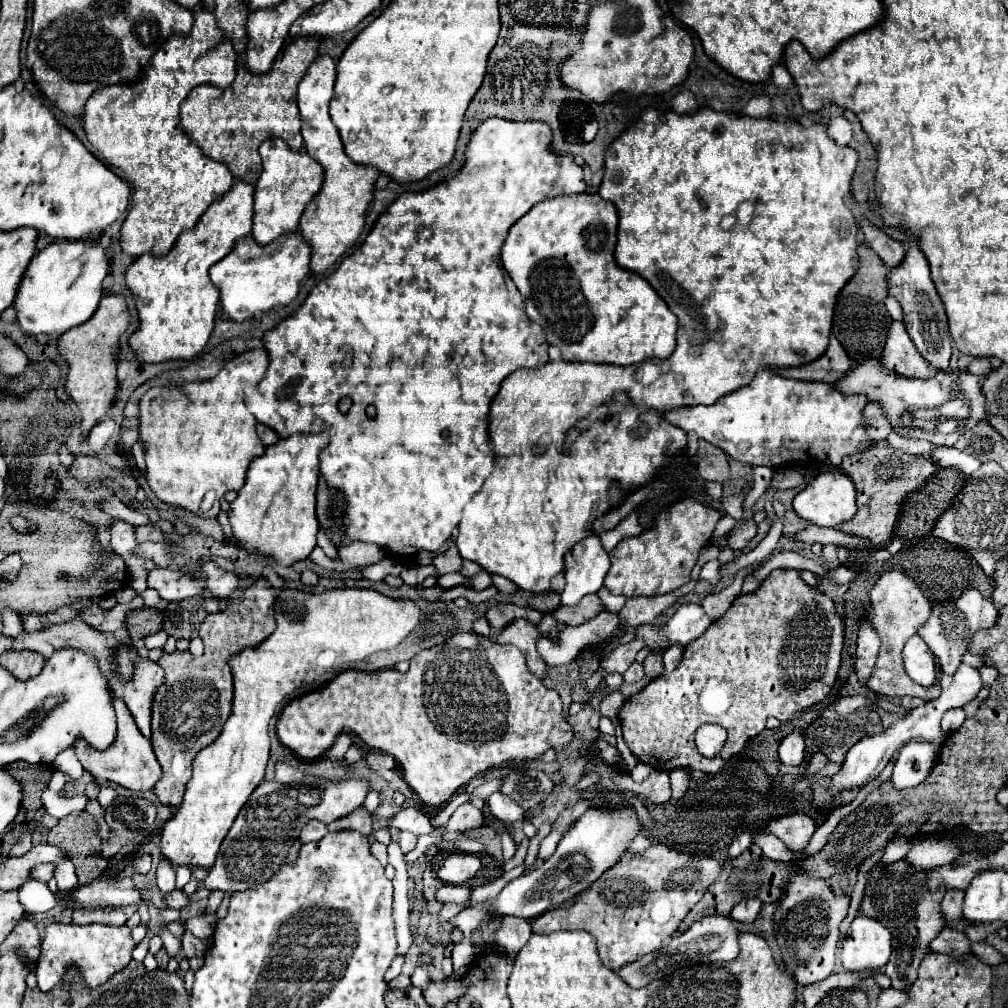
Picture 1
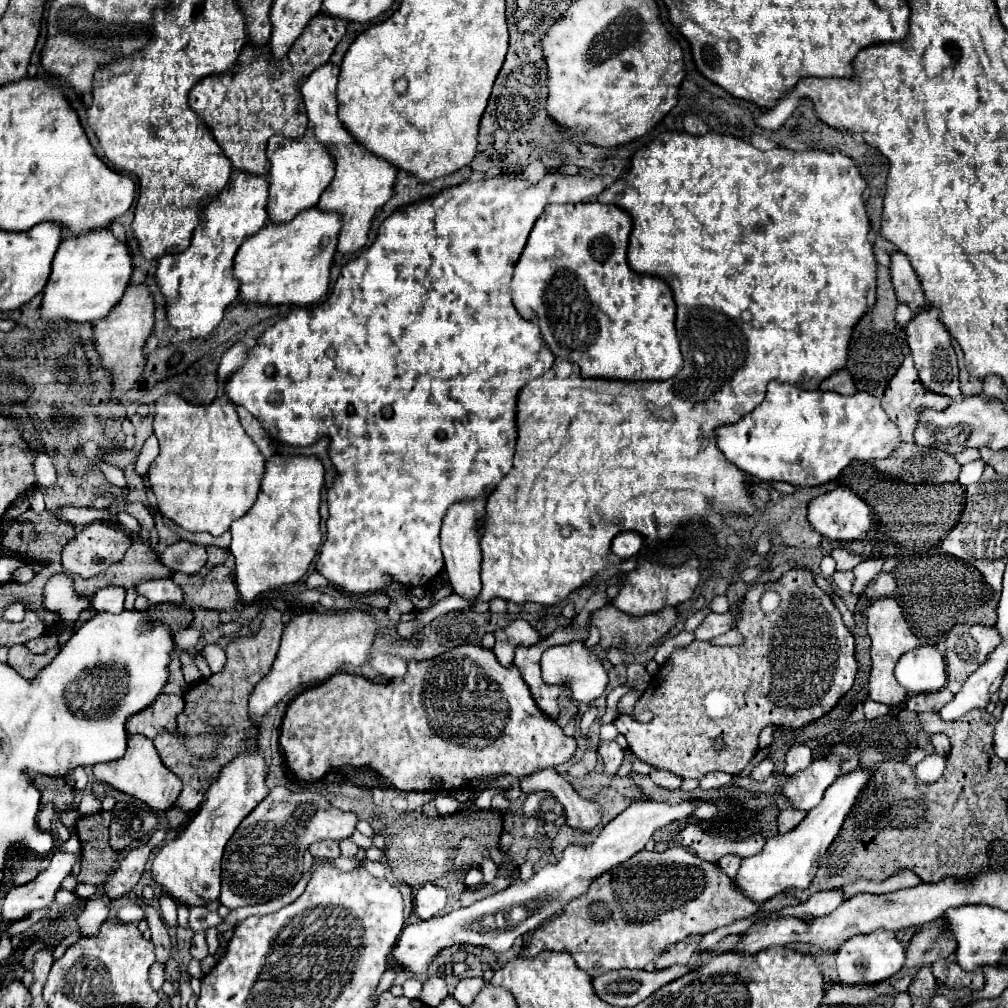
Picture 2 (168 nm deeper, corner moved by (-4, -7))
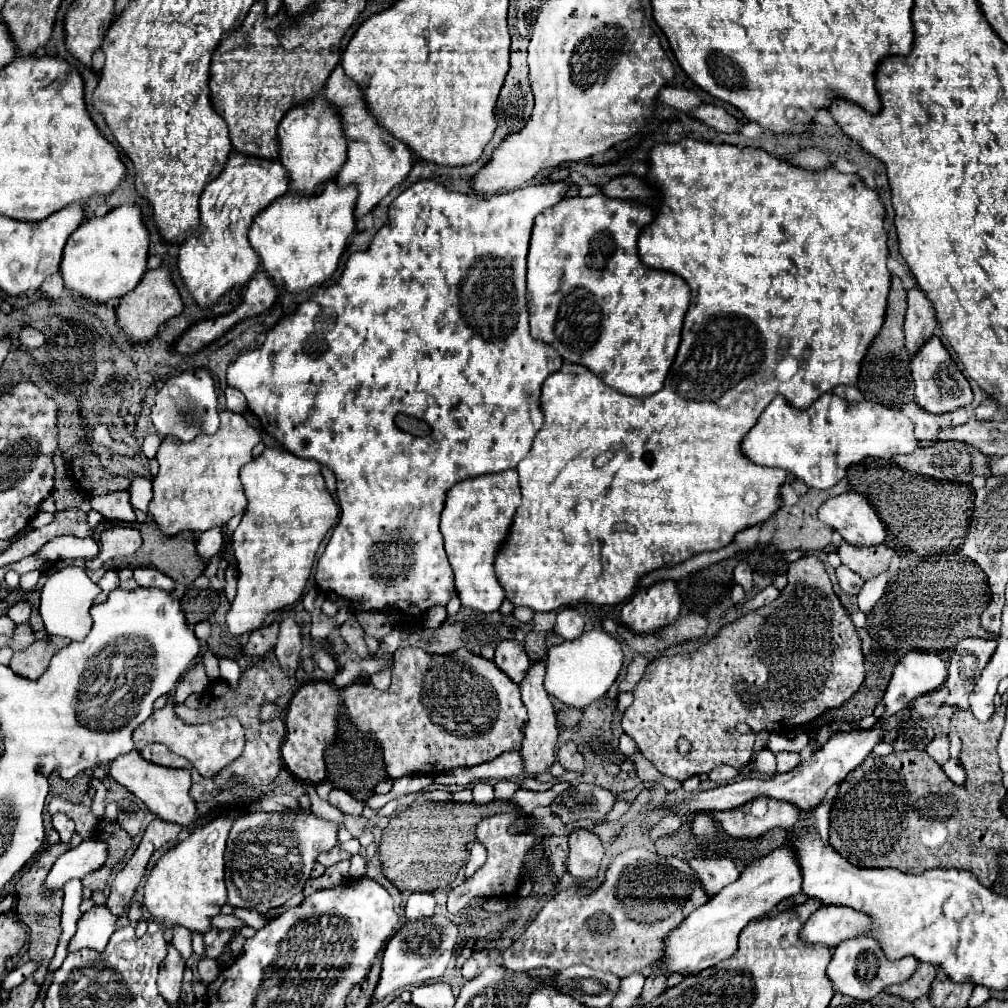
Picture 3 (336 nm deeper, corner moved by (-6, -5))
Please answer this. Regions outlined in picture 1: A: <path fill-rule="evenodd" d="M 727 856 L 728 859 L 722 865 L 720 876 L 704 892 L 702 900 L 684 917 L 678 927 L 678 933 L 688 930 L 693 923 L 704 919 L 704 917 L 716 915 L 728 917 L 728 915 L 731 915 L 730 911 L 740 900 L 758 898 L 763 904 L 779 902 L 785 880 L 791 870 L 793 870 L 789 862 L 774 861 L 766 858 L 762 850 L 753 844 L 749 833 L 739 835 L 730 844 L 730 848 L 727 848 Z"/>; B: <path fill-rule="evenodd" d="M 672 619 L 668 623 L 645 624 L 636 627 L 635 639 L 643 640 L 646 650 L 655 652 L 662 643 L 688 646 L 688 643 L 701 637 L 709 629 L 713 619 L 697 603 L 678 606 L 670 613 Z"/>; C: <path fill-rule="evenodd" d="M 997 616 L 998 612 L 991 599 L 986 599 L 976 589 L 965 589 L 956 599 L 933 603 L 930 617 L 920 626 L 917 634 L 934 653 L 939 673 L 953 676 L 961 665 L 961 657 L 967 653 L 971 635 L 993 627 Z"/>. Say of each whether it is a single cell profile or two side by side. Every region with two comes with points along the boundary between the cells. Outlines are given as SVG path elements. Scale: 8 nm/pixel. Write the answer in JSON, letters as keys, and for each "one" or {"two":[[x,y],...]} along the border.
{"A":{"two":[[752,844],[736,856],[728,858]]},"B":"one","C":"one"}

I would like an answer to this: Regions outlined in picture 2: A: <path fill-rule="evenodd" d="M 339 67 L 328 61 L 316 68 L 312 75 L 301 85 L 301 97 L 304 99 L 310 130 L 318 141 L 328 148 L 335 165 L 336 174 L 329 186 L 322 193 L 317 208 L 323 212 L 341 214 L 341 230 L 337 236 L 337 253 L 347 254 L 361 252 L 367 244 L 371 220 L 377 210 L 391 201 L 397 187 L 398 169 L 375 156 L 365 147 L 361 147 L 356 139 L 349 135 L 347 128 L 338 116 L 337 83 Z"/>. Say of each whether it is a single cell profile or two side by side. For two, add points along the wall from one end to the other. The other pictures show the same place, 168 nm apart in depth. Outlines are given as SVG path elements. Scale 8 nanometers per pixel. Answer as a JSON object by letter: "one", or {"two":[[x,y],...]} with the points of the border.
{"A":"one"}

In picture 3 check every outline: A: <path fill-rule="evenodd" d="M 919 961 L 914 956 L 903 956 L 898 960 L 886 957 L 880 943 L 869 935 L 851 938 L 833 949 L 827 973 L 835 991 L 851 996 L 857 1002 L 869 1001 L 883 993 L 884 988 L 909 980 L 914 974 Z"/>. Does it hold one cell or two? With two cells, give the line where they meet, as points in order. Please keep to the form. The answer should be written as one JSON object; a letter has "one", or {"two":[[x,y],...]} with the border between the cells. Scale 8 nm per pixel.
{"A":"one"}

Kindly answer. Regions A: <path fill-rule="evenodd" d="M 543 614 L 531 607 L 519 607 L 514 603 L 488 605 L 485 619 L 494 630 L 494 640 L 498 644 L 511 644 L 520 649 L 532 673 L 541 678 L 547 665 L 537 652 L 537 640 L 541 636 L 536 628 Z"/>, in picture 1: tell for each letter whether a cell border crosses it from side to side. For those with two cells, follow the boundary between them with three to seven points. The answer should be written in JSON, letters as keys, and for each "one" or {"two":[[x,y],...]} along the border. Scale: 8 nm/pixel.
{"A":{"two":[[535,624],[523,617],[517,617],[494,633]]}}

